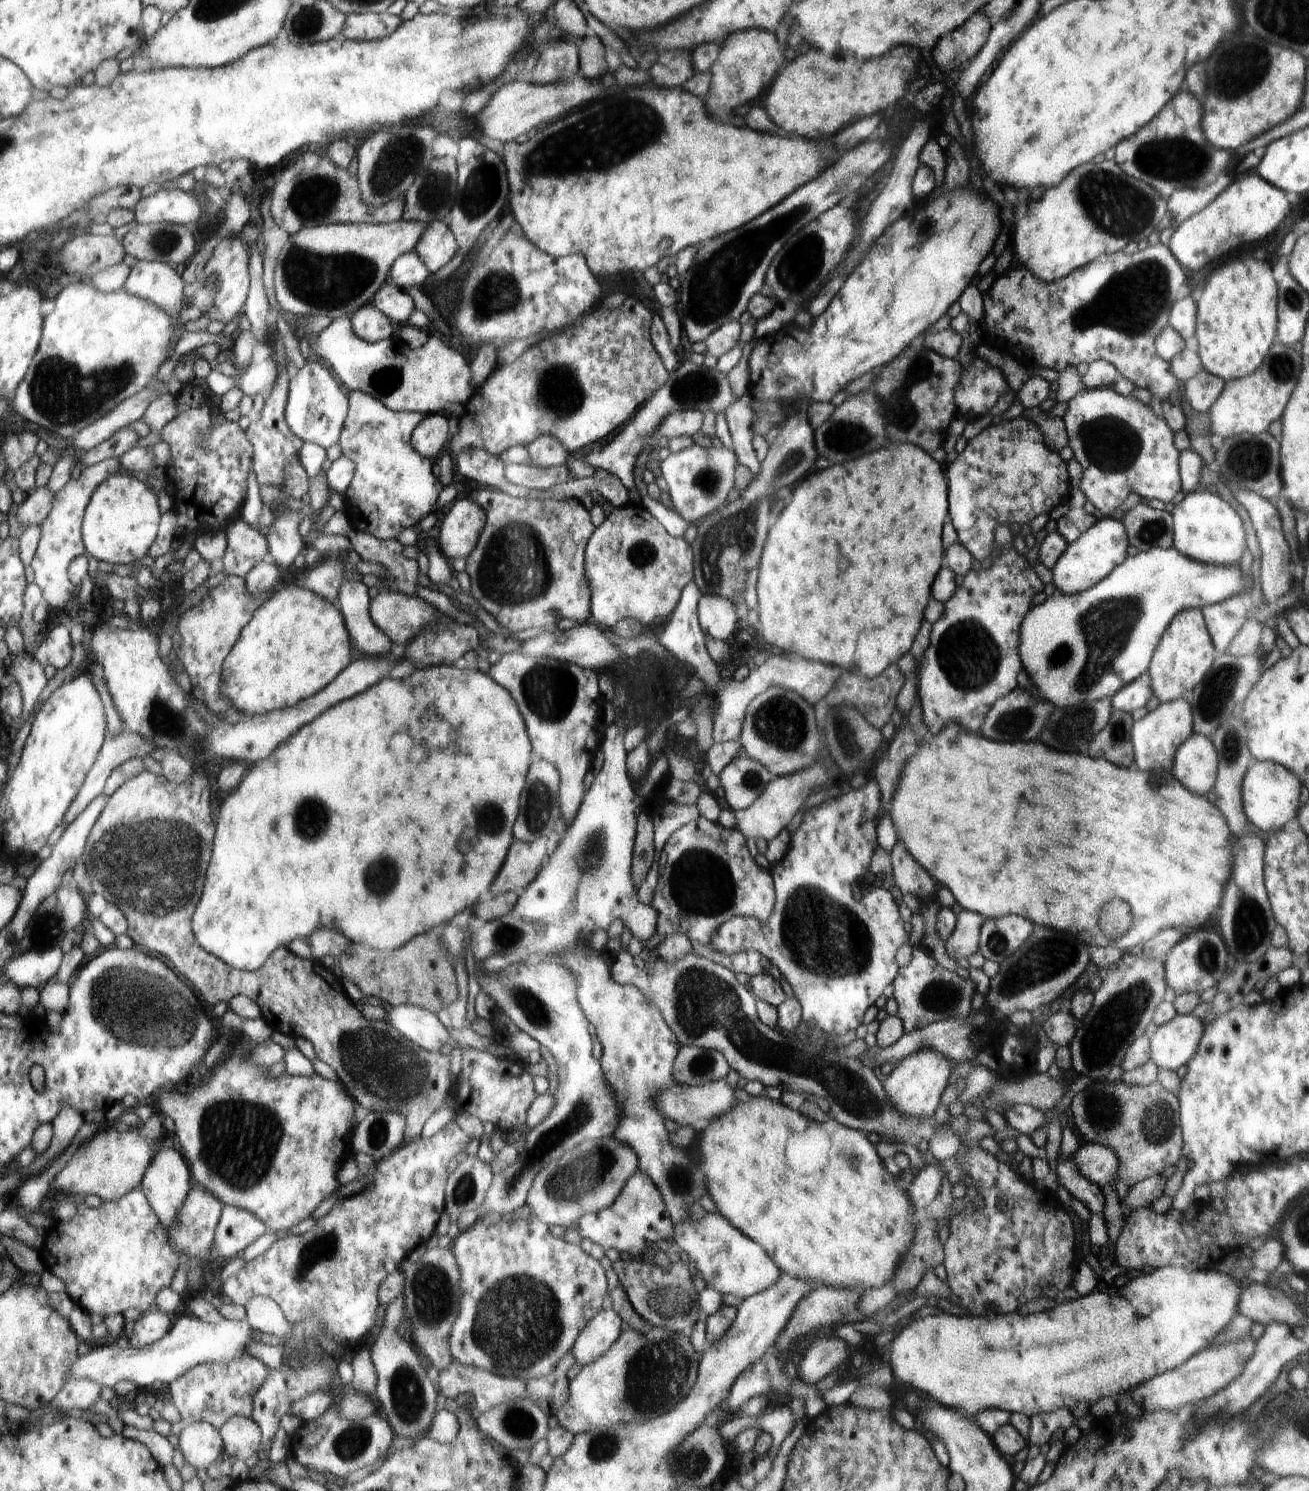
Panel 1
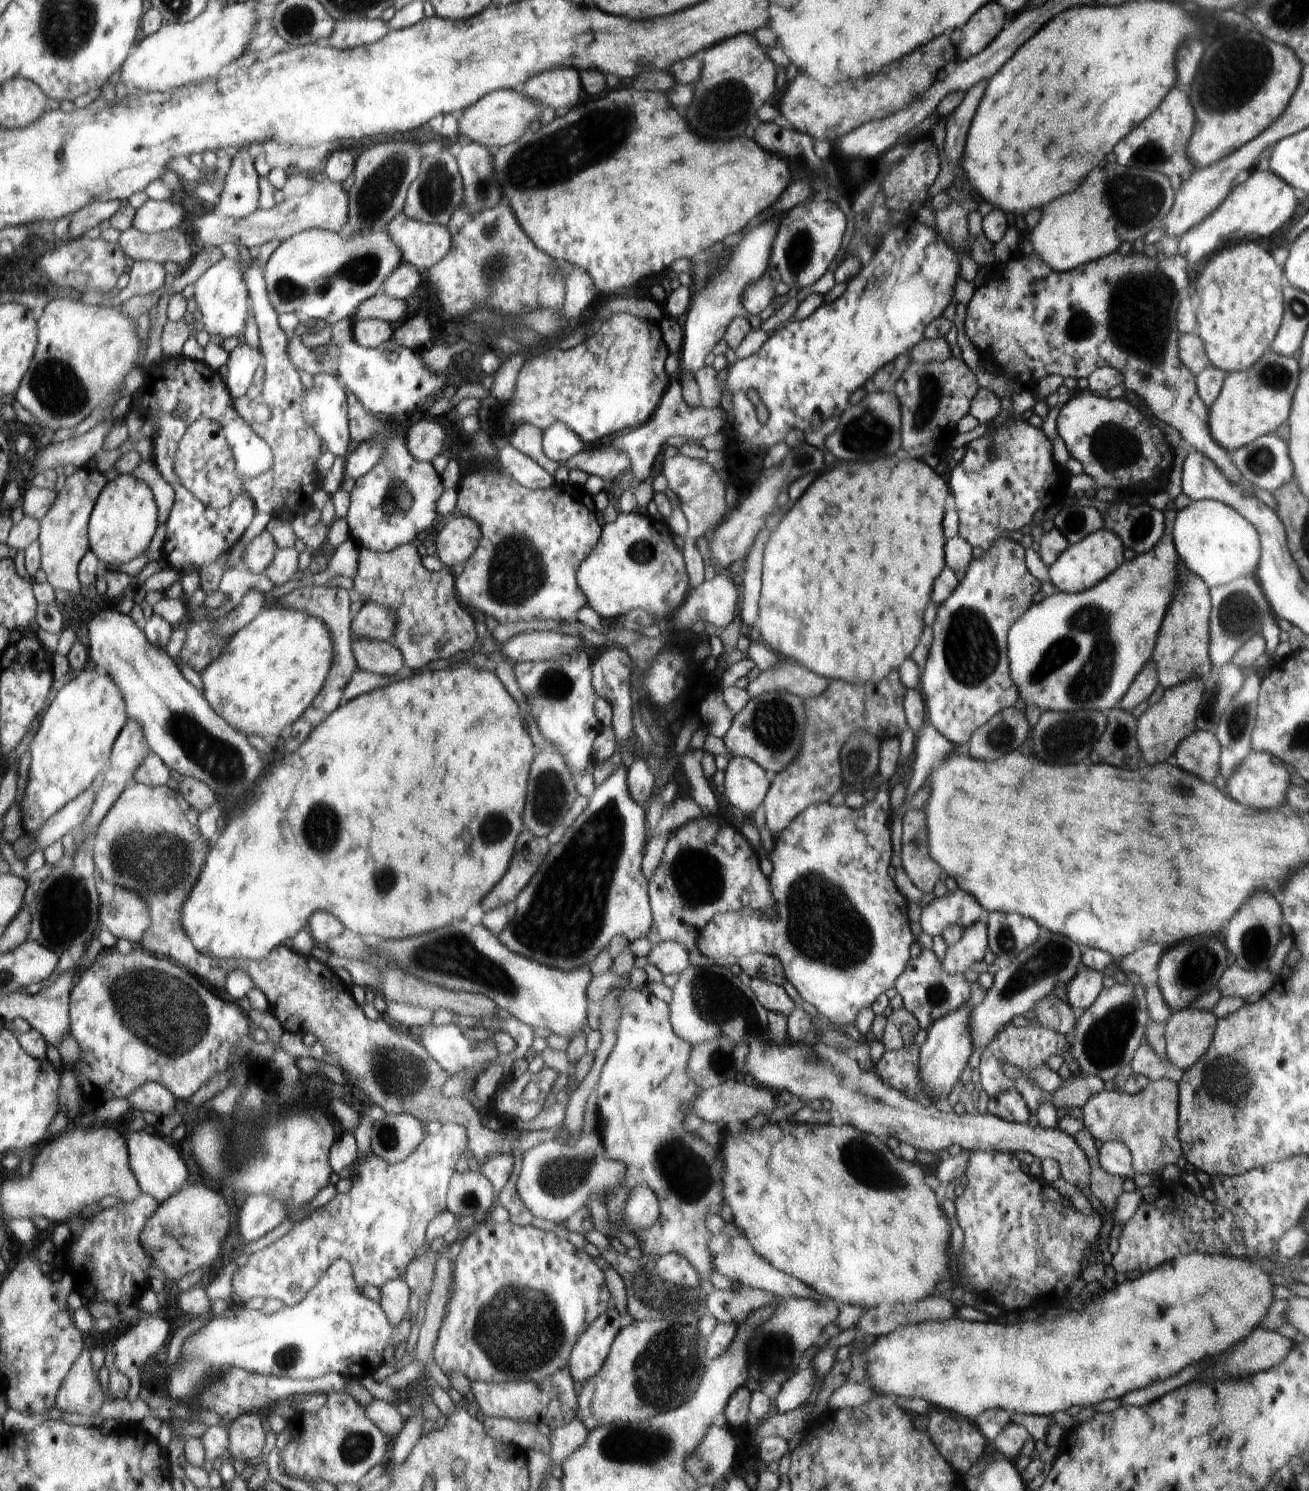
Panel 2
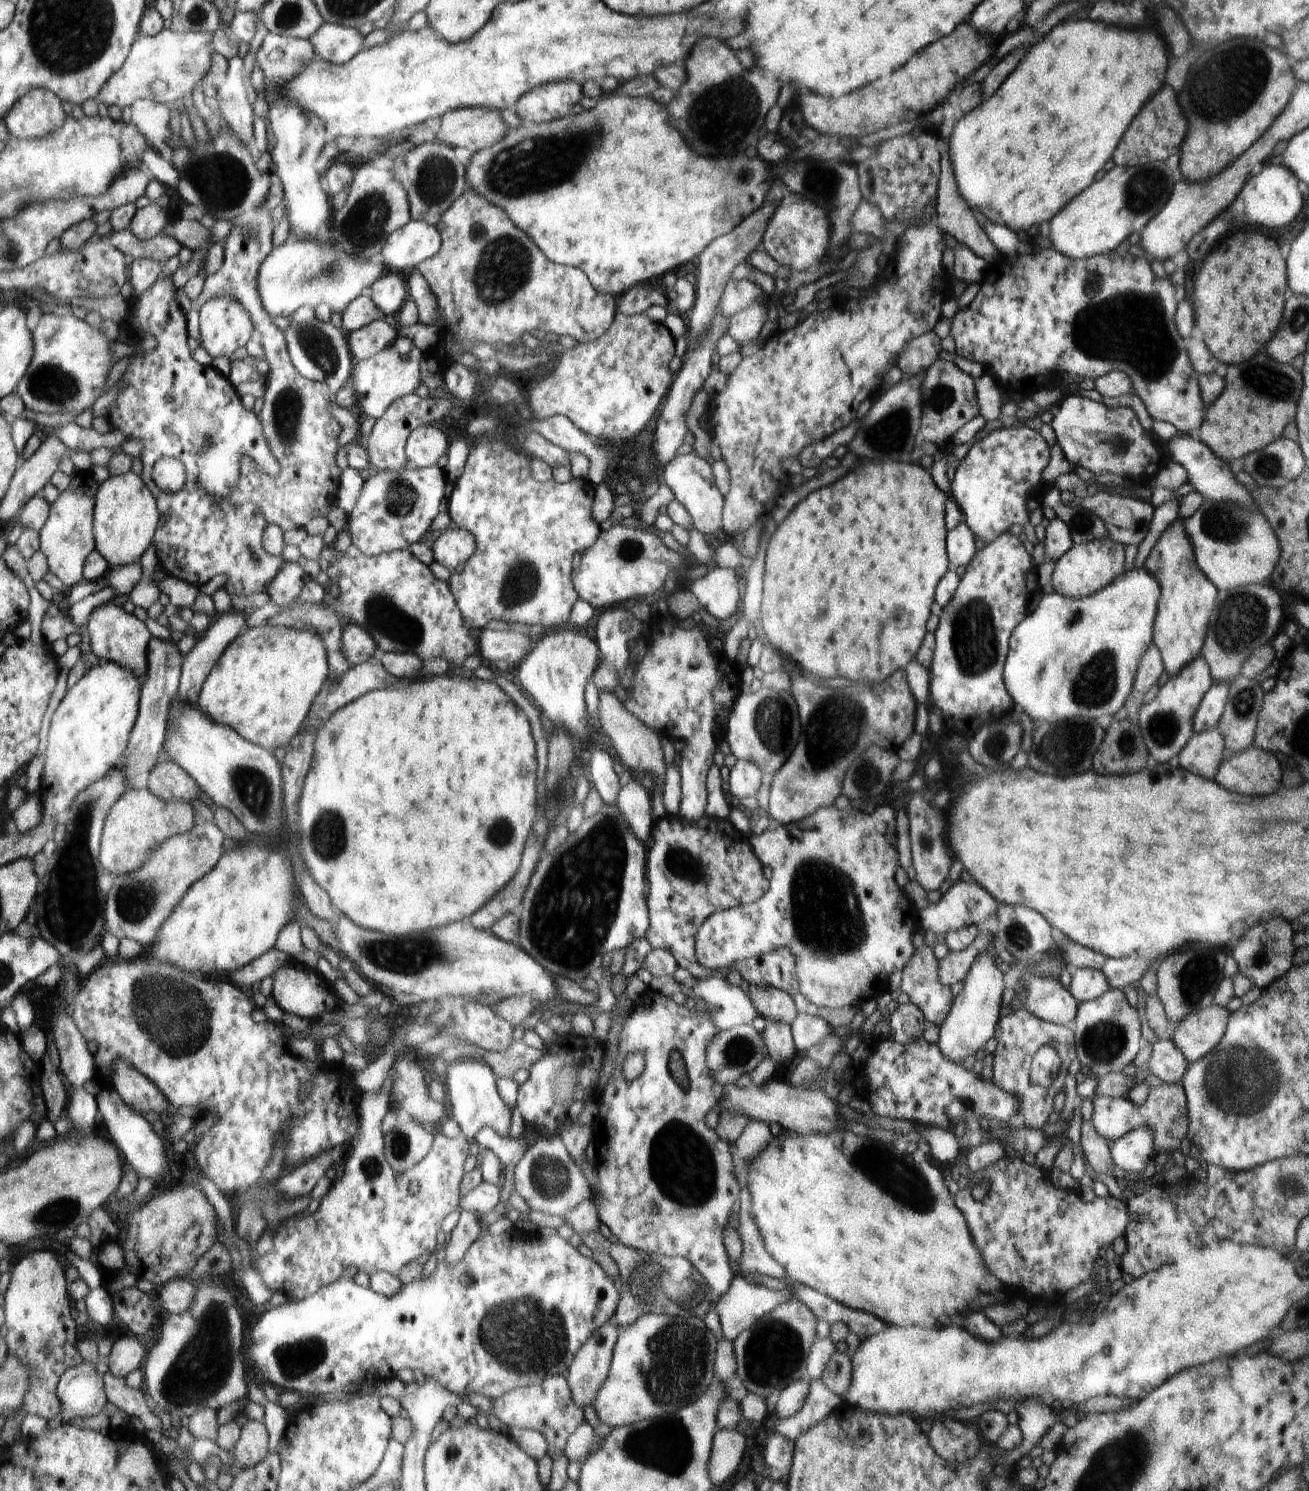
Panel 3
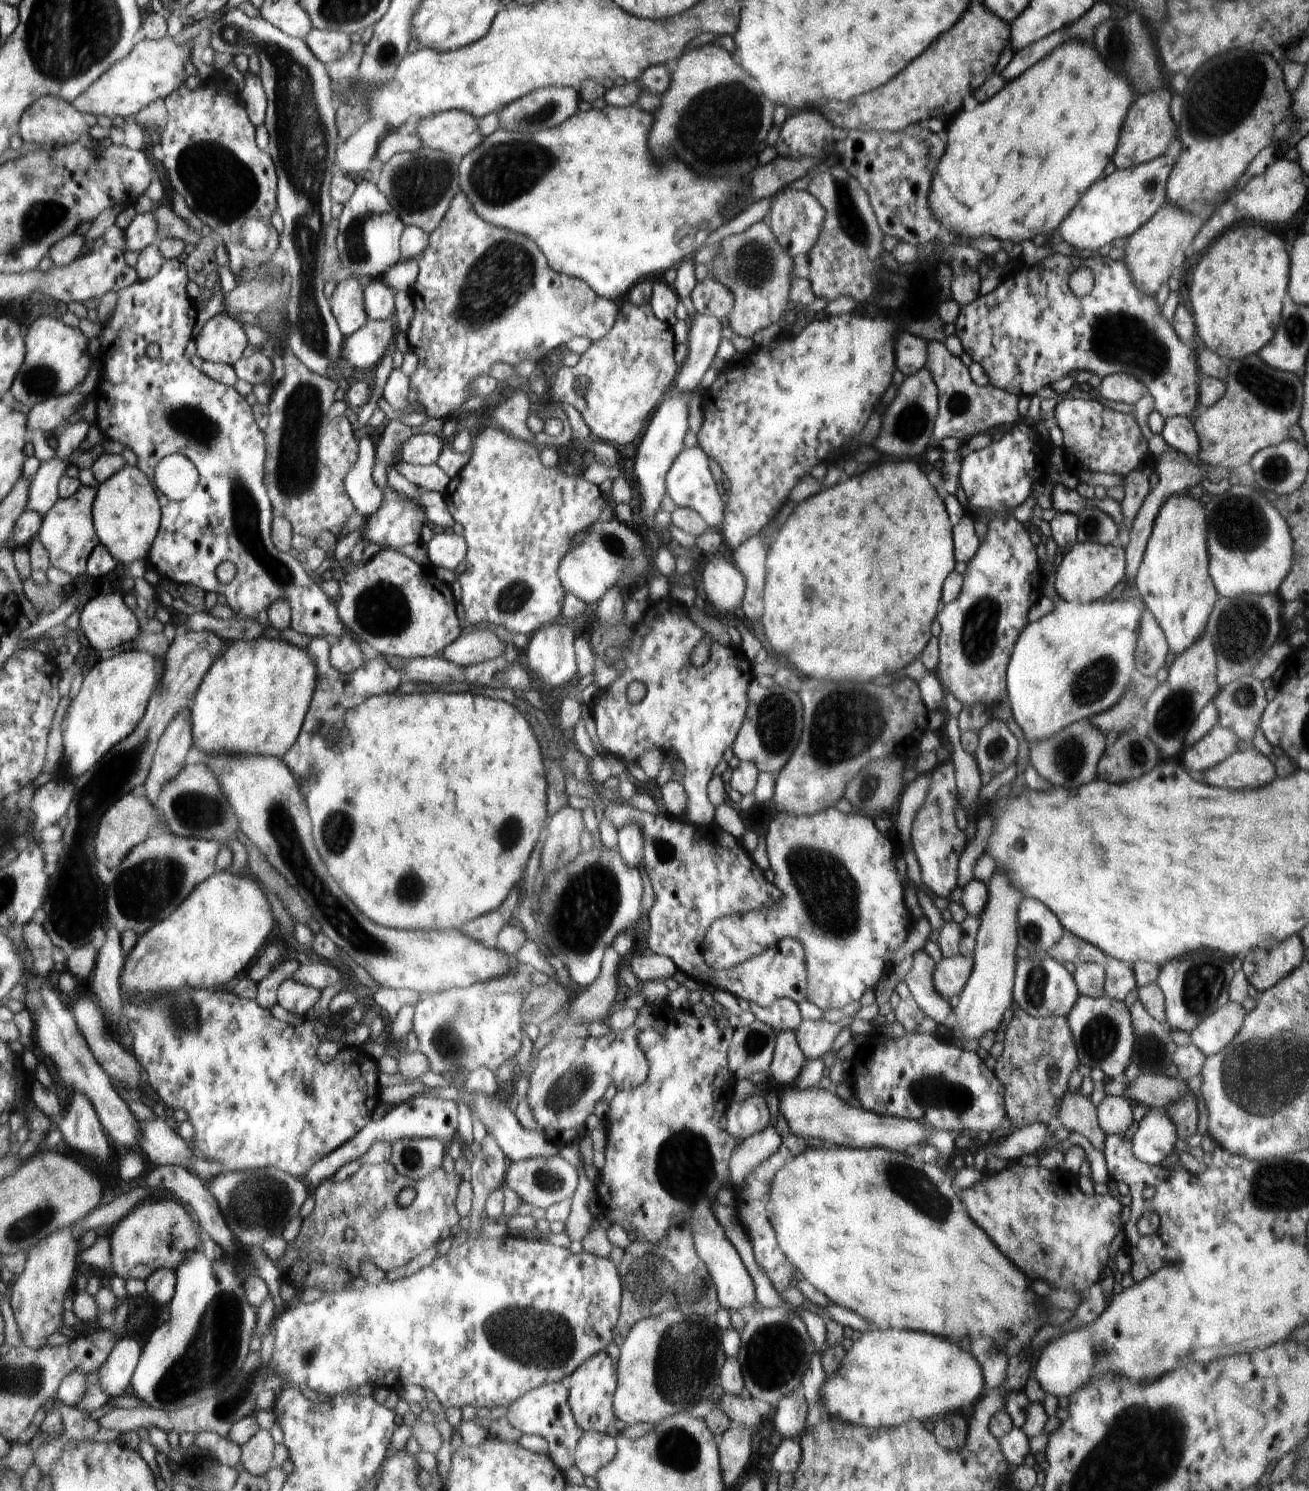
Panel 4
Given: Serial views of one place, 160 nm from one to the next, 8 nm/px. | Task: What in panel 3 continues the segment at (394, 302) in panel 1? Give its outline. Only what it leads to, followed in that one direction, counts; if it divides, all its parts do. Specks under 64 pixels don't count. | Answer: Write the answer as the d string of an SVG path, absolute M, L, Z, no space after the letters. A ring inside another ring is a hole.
M367 291L360 295L350 306L341 314L342 331L348 335L371 324L376 320L384 320L386 314L380 312L380 308L374 304L372 294Z

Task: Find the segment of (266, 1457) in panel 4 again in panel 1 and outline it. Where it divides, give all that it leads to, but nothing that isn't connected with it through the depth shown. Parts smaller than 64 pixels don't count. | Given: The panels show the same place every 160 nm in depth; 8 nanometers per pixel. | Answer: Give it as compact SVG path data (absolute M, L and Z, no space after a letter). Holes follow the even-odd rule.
M233 1416L222 1425L219 1433L223 1440L223 1452L228 1457L246 1461L260 1451L263 1433L259 1423L251 1416Z

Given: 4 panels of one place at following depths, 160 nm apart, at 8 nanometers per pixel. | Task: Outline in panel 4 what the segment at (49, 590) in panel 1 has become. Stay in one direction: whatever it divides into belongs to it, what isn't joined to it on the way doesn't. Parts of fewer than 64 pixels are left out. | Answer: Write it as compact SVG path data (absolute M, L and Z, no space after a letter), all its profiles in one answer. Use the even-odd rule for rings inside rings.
M80 485L80 488L70 498L58 499L56 504L43 516L43 524L37 534L37 539L48 551L51 566L68 572L70 576L80 576L87 572L87 560L98 544L99 535L94 530L92 509L97 493L97 487Z

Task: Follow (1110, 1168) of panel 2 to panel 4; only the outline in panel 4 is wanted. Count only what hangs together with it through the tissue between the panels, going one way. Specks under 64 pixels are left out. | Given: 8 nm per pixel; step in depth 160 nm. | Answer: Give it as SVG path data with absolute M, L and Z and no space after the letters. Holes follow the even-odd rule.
M1149 1109L1129 1133L1134 1156L1149 1165L1161 1162L1180 1147L1176 1125L1168 1112Z

